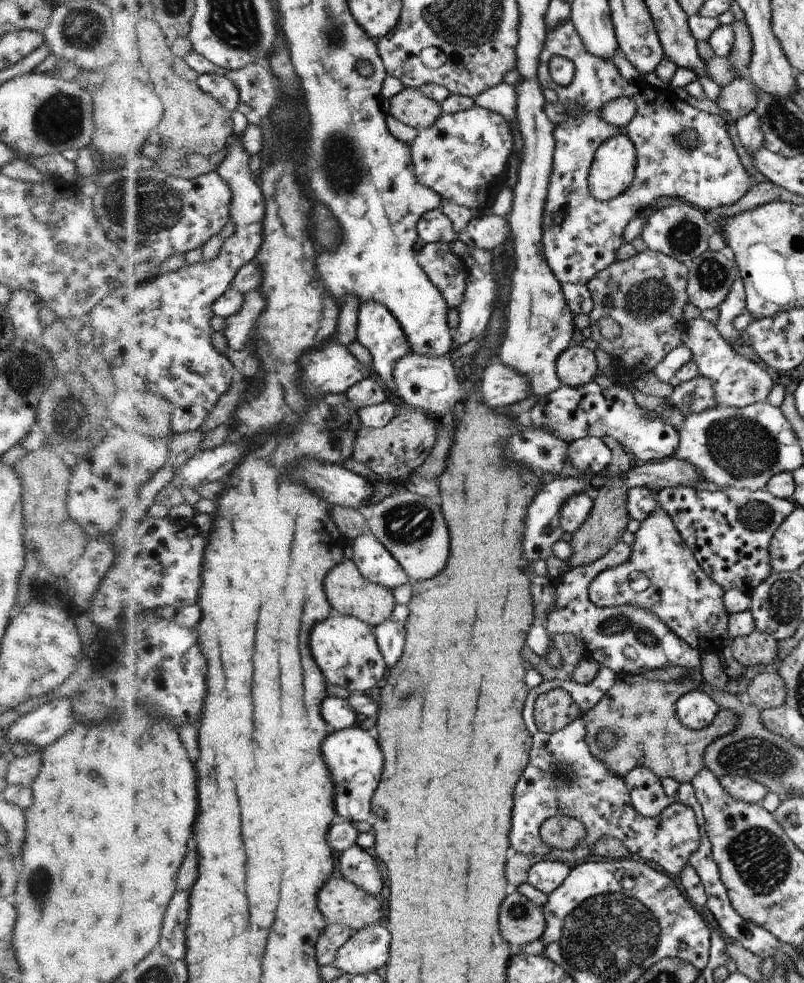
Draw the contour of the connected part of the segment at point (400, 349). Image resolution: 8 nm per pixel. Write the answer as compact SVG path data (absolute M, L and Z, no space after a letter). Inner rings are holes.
M368 301L360 306L358 315L358 335L357 340L368 348L373 357L374 372L380 376L388 387L388 391L395 393L395 384L393 383L393 368L411 352L408 339L406 338L404 328L398 319L382 303Z

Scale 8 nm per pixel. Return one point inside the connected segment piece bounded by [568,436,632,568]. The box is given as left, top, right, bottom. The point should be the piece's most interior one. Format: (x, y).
(607, 522)

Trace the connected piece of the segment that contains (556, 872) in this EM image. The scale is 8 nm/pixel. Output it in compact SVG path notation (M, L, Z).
M541 861L529 870L527 882L544 894L556 892L567 880L570 868L560 861Z

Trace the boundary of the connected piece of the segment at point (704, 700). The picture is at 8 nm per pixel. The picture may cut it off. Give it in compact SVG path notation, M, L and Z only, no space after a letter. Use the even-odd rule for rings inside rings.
M700 690L689 691L676 698L674 707L680 722L695 731L710 726L721 709L715 699Z

